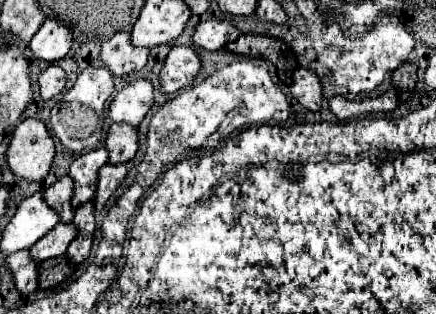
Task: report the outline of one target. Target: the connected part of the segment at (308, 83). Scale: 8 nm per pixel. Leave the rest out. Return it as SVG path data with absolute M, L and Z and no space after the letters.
M298 69L294 73L294 83L290 87L292 97L310 111L320 111L322 107L322 83L314 71Z

